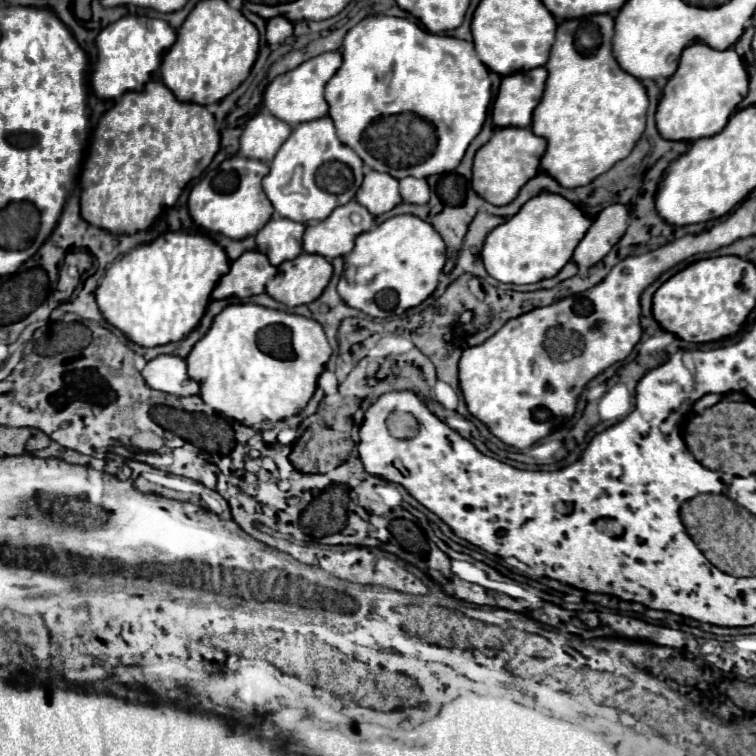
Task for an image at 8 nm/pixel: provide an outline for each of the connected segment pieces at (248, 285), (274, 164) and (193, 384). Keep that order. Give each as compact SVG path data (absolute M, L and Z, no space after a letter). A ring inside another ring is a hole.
M248 250L230 264L230 272L220 278L218 286L212 290L212 298L250 298L262 294L266 282L276 276L276 268L258 250Z
M324 116L324 118L310 120L310 122L302 122L292 130L290 138L280 146L278 154L270 162L270 172L262 180L262 188L268 196L268 200L272 202L274 210L280 216L306 224L312 220L324 220L326 216L330 216L330 212L336 206L350 202L354 198L360 182L362 182L362 160L360 160L360 156L356 156L356 152L352 152L352 148L348 148L346 144L342 144L338 140L332 118ZM330 160L340 160L340 162L348 164L354 172L354 184L344 194L324 192L314 182L314 174L316 174L318 166L324 162L330 162ZM294 176L298 178L298 182L294 182ZM290 180L292 180L292 186L290 186Z
M160 354L150 360L142 370L142 378L150 388L174 396L192 396L200 390L200 384L186 372L186 360L174 354Z

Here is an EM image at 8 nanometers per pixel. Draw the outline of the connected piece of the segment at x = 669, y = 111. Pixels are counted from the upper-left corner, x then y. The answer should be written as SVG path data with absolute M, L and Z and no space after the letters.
M694 42L684 48L678 70L670 76L656 112L658 132L666 140L698 140L718 134L734 108L749 91L749 75L734 48L714 50L708 44Z

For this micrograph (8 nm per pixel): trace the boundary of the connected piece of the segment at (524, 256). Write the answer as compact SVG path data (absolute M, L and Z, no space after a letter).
M542 192L530 198L518 214L488 232L482 248L486 272L504 284L534 284L556 276L570 262L574 248L588 232L592 220L560 194Z

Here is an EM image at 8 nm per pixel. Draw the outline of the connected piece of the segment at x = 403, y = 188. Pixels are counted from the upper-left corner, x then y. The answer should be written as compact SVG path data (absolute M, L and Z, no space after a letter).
M408 176L408 178L400 180L400 196L408 204L426 204L430 200L428 182Z

